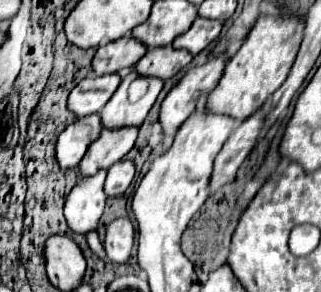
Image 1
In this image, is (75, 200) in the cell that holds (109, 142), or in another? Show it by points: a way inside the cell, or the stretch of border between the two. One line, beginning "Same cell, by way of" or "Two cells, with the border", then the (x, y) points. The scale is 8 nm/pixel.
Two cells, with the border (80, 176), (89, 177), (95, 175), (99, 170), (107, 170)

